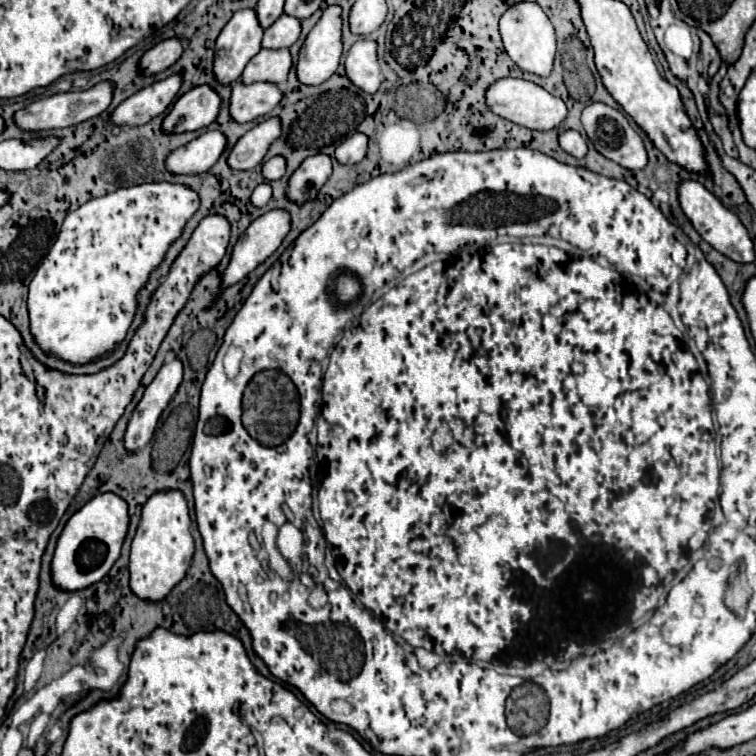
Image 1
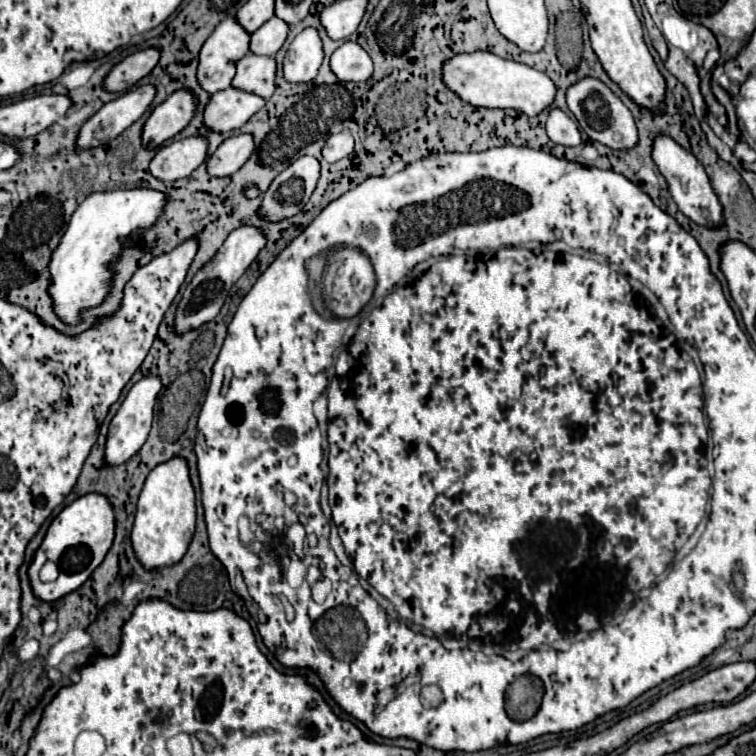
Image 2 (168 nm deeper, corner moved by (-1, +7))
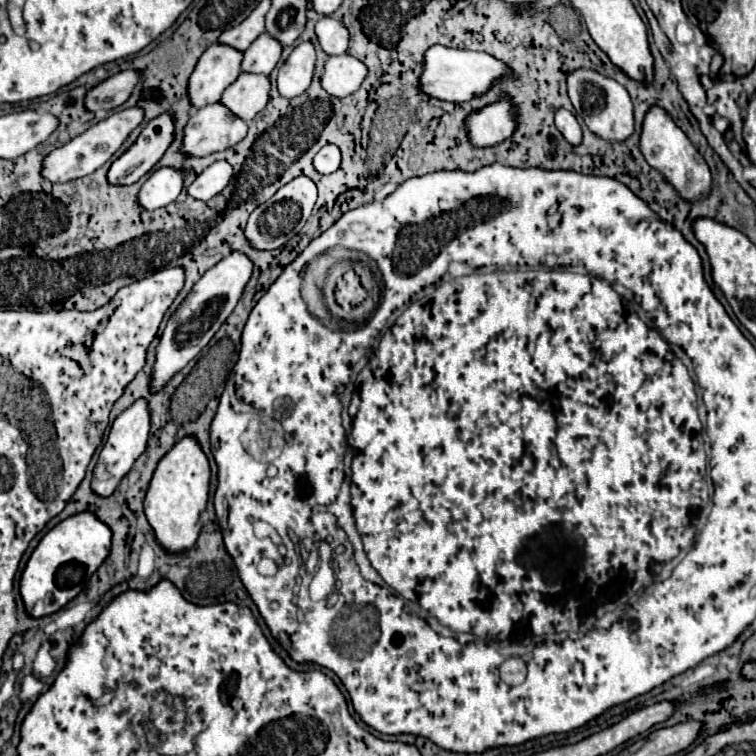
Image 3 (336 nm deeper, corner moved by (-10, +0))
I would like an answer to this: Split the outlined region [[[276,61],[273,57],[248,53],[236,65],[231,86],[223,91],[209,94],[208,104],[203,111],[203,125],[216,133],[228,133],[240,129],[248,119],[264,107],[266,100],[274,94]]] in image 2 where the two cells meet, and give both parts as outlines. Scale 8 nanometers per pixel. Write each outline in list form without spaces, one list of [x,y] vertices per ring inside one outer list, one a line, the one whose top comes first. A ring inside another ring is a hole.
[[[249,52],[238,61],[231,86],[268,100],[274,94],[276,66],[273,57]]]
[[[232,86],[209,94],[203,111],[203,125],[216,133],[240,129],[248,119],[264,107],[266,100],[253,93],[240,91]]]

